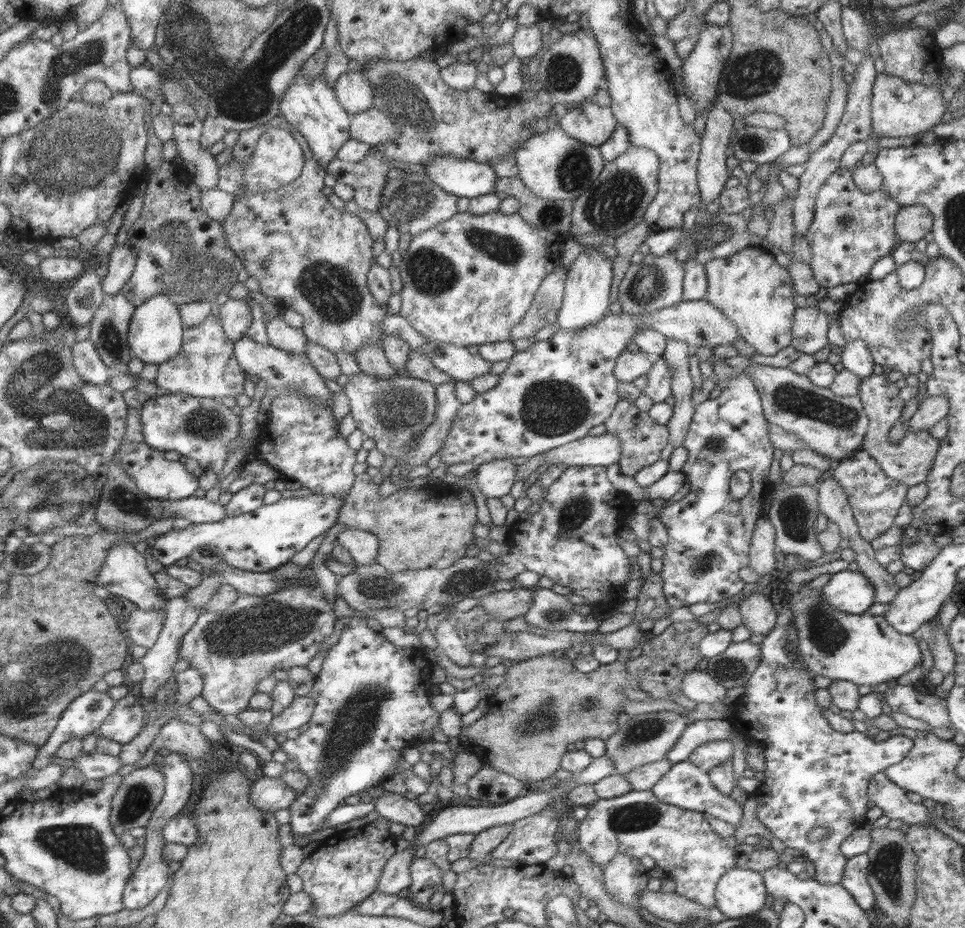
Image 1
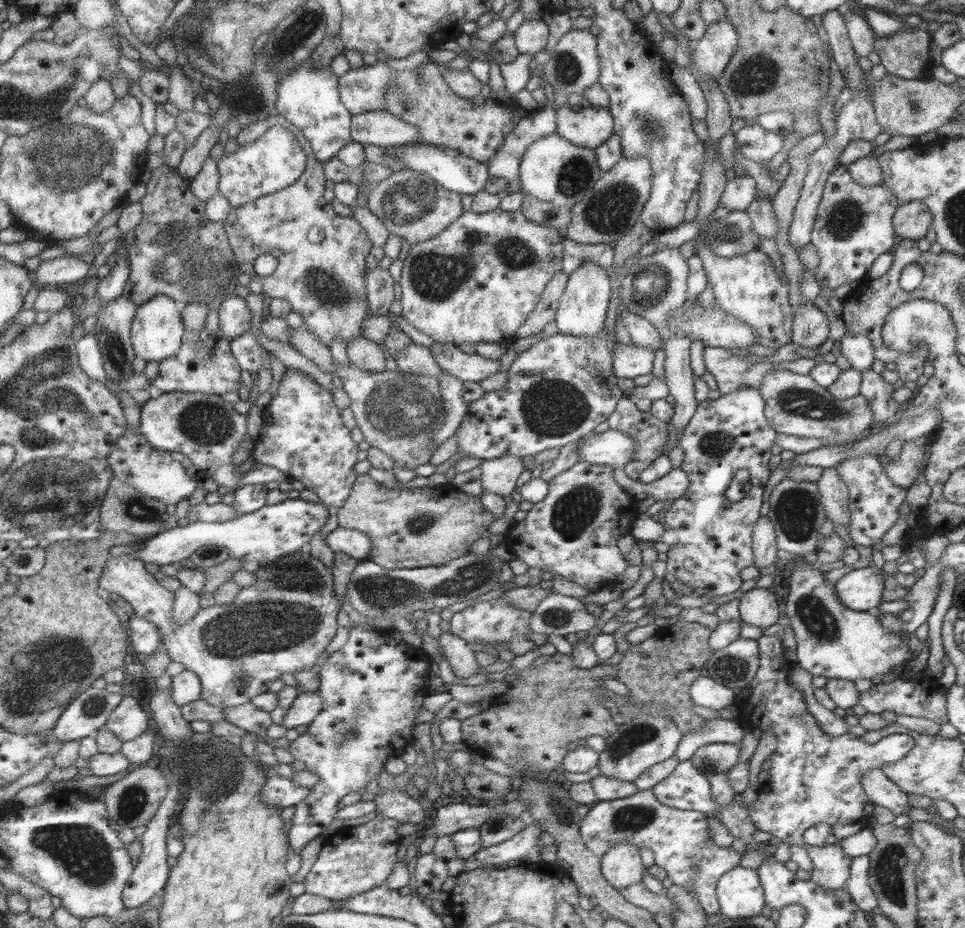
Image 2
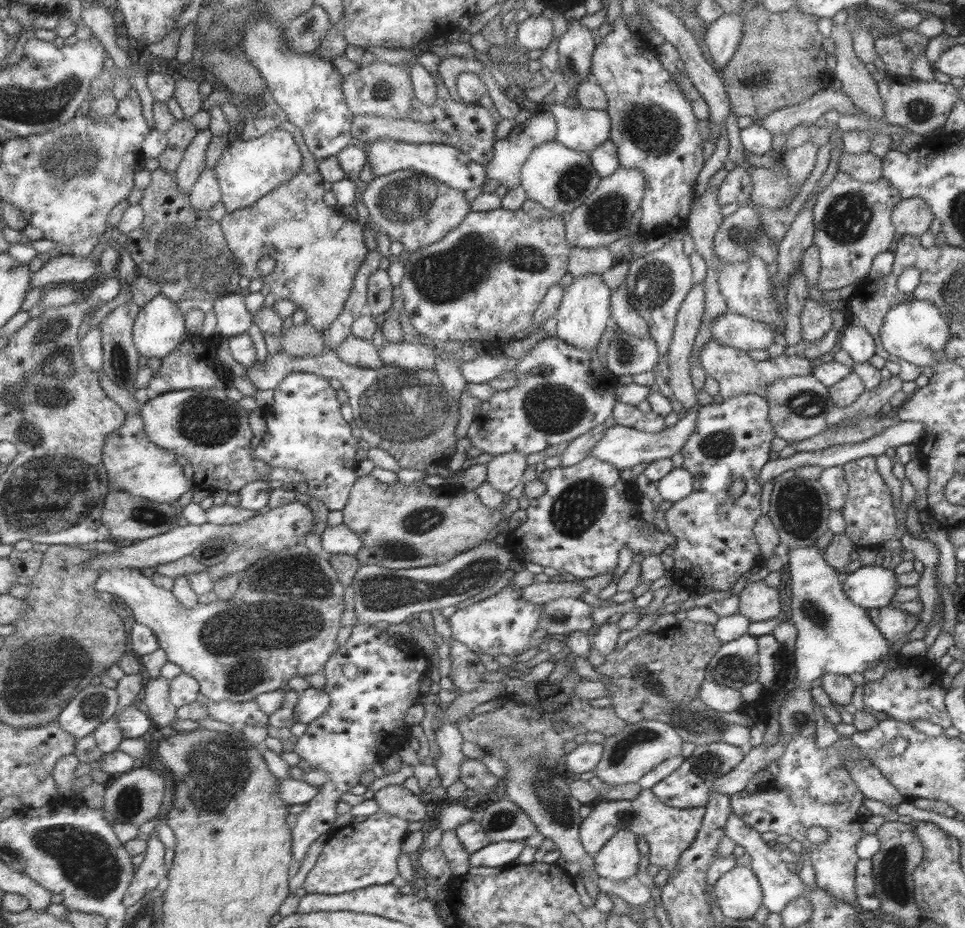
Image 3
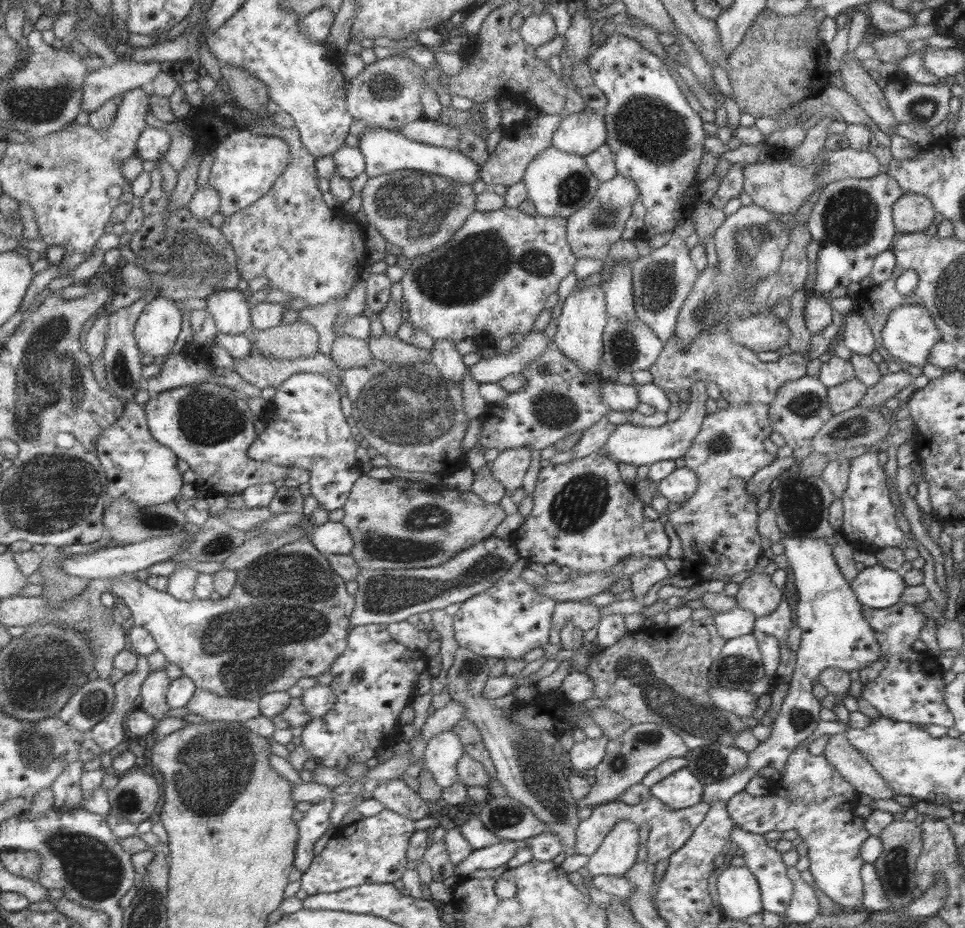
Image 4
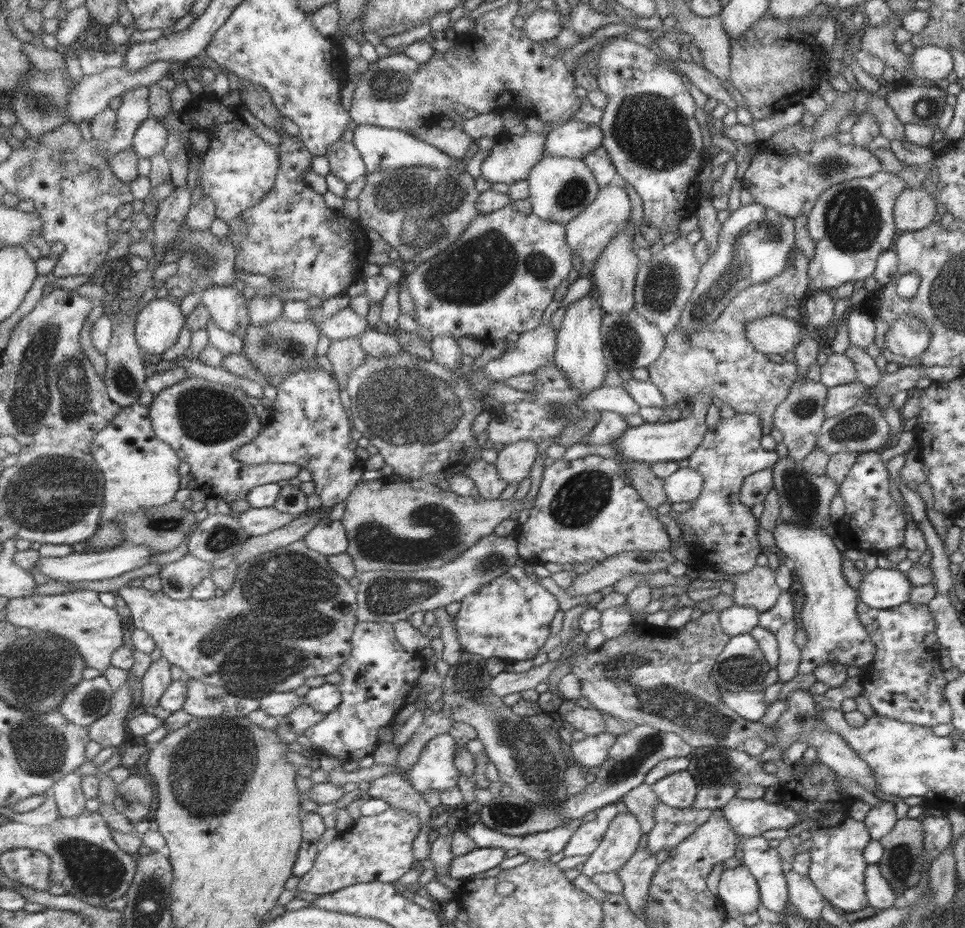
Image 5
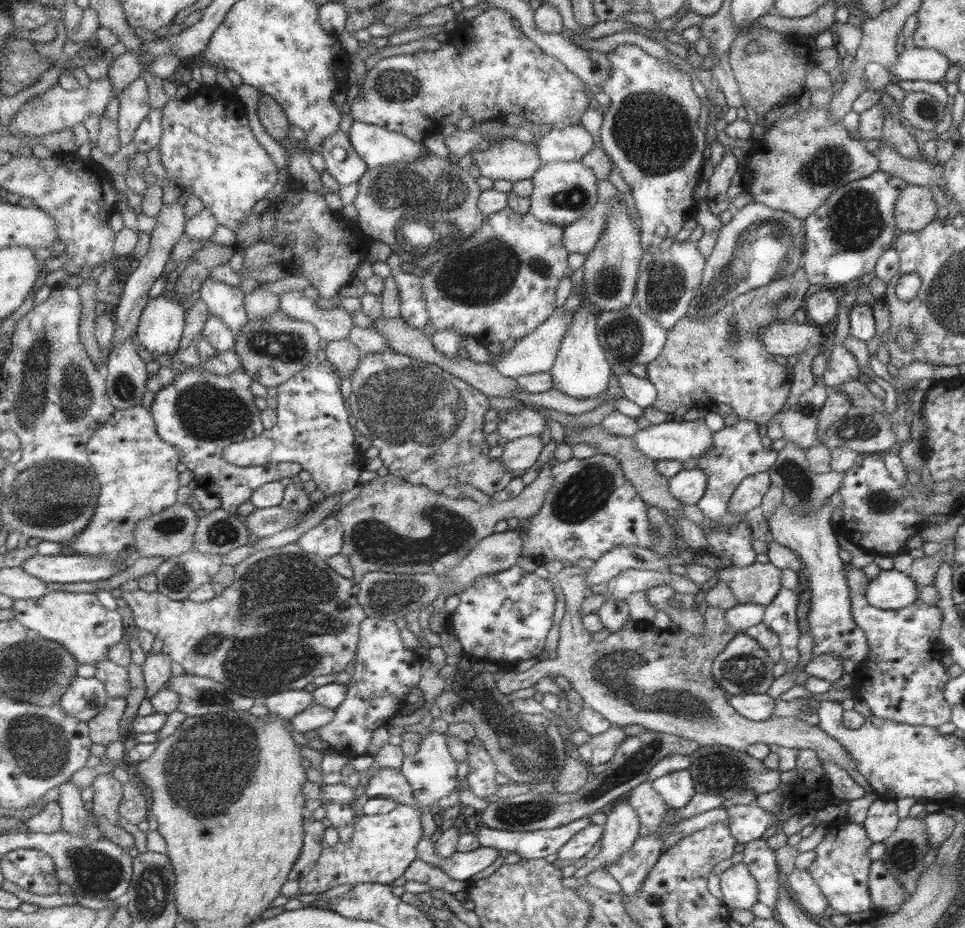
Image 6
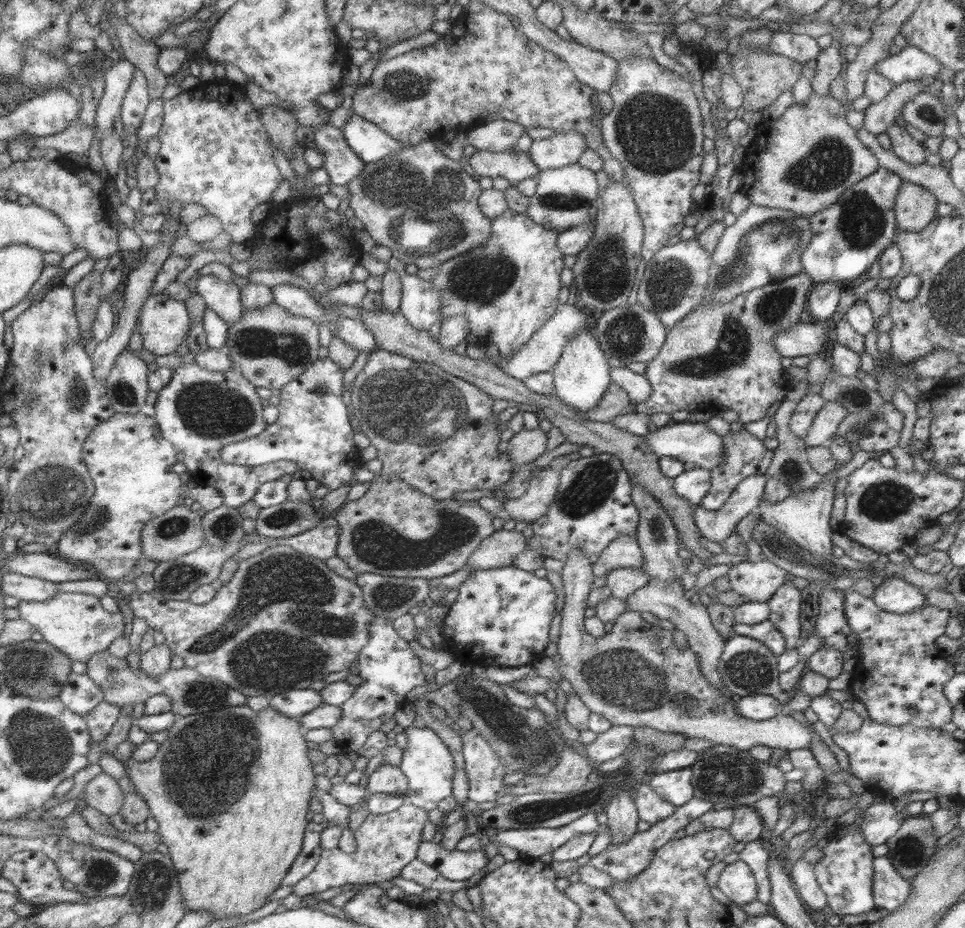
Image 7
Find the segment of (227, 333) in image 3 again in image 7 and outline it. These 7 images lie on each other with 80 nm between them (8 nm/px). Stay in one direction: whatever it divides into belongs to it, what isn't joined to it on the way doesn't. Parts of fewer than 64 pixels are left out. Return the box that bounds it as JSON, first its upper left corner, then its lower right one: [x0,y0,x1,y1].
[193,274,241,326]

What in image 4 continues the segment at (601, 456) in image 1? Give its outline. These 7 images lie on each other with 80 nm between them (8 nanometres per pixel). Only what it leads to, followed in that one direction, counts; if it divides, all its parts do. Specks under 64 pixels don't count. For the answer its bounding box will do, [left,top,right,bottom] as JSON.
[603,382,707,467]

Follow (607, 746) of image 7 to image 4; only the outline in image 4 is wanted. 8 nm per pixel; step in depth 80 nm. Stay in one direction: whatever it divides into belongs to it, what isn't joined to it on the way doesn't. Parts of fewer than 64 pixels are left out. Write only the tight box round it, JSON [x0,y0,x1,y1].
[567,738,607,774]

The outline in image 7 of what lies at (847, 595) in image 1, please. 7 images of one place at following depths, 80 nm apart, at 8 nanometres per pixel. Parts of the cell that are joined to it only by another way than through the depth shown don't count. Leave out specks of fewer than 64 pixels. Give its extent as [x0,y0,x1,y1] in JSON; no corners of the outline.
[872,576,926,614]

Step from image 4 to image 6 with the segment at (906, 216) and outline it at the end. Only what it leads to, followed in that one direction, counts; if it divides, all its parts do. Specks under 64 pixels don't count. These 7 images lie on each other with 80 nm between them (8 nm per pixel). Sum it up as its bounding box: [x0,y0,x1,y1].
[894,185,936,233]

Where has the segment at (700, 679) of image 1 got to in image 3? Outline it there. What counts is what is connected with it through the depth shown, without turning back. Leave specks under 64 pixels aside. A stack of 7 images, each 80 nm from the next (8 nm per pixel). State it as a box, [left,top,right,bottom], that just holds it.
[698,679,746,712]

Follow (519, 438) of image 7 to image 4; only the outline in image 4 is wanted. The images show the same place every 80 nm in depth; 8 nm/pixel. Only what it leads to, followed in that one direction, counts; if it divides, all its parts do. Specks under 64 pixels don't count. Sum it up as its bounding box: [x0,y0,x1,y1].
[489,447,531,491]

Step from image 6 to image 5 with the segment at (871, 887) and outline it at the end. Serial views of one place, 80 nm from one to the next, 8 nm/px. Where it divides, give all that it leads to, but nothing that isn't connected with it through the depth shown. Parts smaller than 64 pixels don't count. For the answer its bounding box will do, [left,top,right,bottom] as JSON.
[864,864,896,910]

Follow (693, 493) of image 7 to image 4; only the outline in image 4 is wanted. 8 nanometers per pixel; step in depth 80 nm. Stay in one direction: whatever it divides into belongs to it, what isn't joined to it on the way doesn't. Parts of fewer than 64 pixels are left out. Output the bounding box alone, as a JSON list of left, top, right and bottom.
[656,467,697,503]

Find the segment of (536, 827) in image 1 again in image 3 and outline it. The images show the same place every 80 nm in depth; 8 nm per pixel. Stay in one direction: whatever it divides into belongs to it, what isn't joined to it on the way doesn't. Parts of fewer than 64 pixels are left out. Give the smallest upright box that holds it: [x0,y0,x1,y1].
[468,840,523,867]

